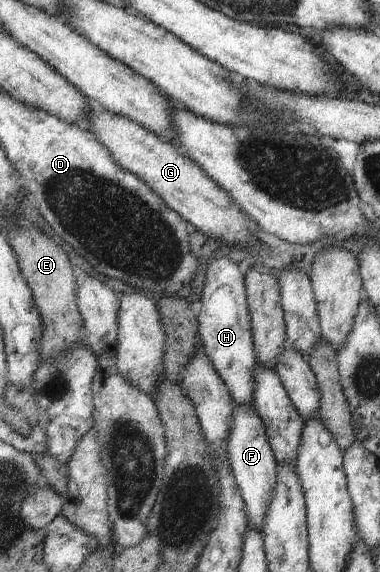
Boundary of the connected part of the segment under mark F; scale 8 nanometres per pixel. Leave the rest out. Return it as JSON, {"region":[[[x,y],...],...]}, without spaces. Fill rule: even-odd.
{"region":[[[236,406],[229,454],[232,471],[247,505],[249,525],[262,529],[268,508],[275,496],[279,463],[268,439],[267,427],[252,406]]]}

